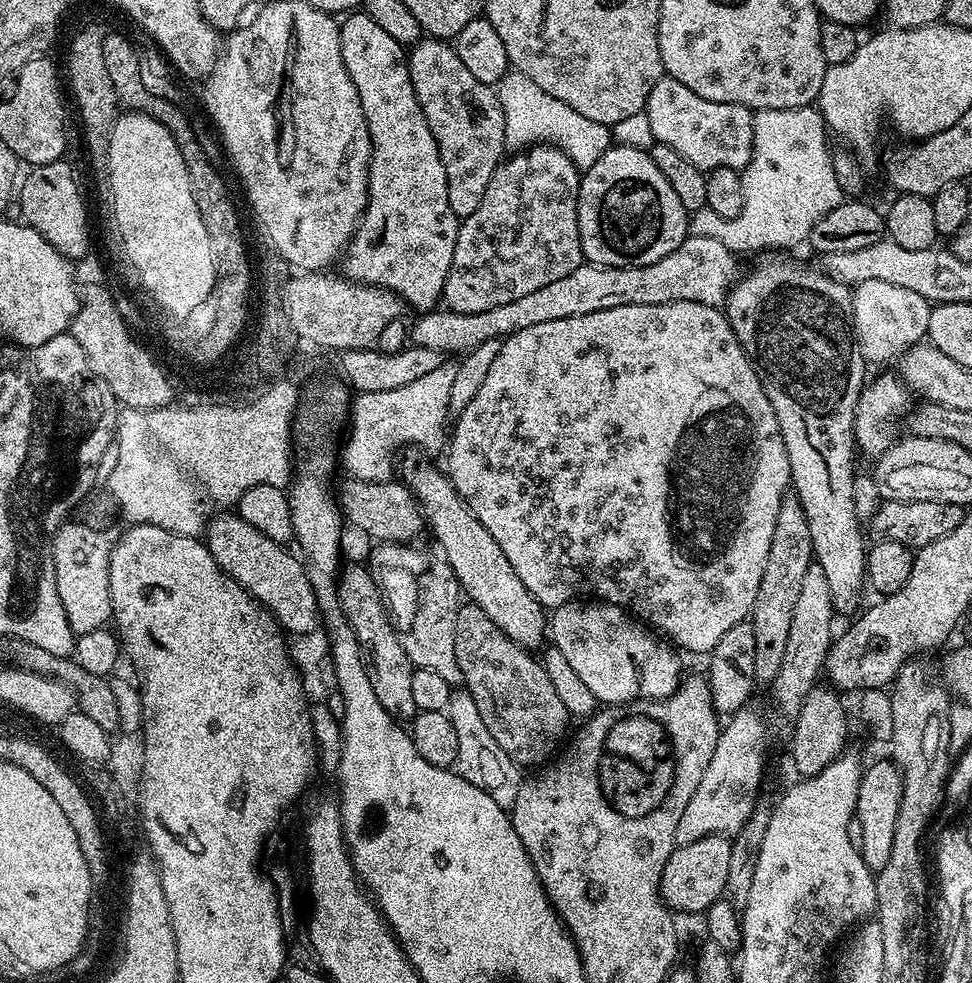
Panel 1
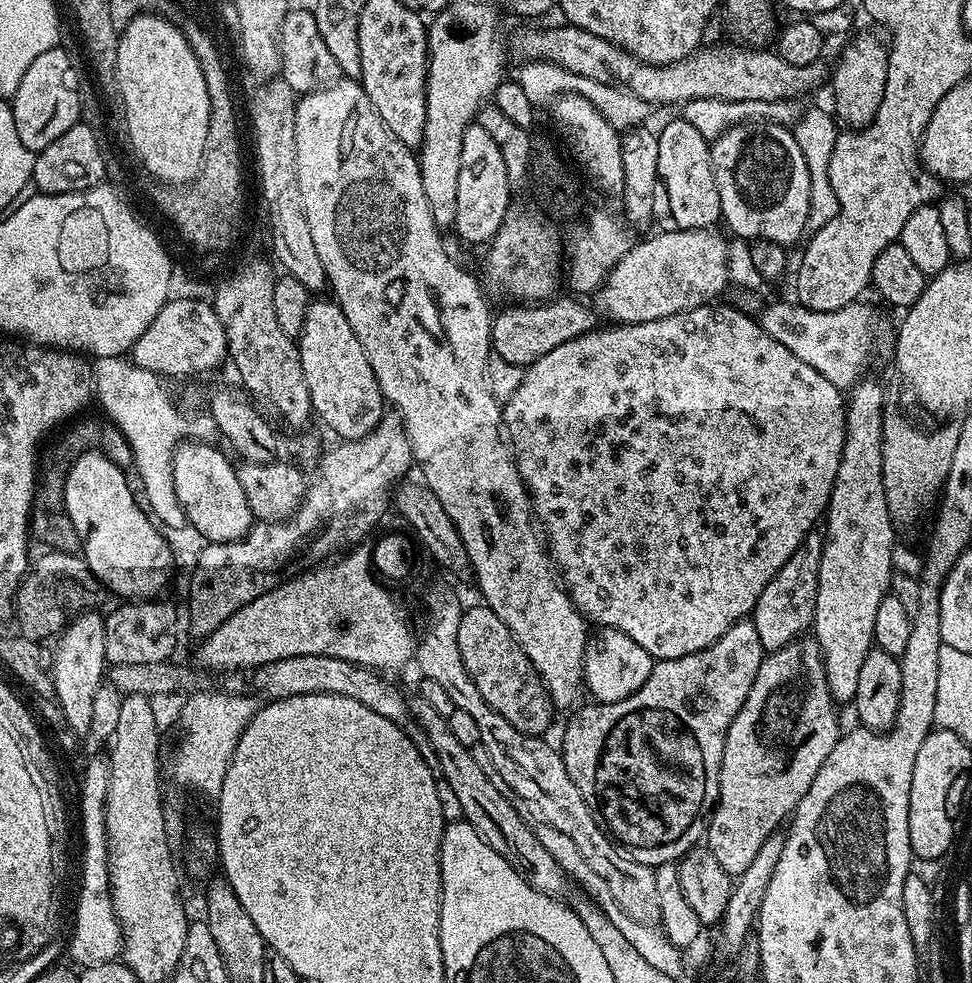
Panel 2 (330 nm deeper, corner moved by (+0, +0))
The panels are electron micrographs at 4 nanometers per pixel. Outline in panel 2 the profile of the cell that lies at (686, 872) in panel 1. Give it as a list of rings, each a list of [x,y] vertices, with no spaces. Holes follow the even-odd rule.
[[[797,638],[779,648],[777,652],[769,652],[765,655],[764,660],[758,666],[758,674],[754,674],[754,686],[750,686],[750,694],[746,694],[746,702],[742,702],[742,710],[738,710],[734,722],[730,722],[730,730],[726,734],[726,746],[722,750],[720,796],[716,799],[716,807],[712,809],[711,817],[706,825],[706,847],[714,854],[718,866],[727,876],[733,878],[740,876],[742,870],[746,870],[746,866],[754,862],[754,854],[762,850],[762,842],[766,842],[766,838],[770,838],[770,834],[777,831],[791,817],[798,802],[802,802],[806,790],[810,790],[810,782],[814,782],[822,762],[830,758],[830,750],[834,750],[834,746],[840,741],[842,735],[842,727],[840,728],[840,720],[836,717],[836,711],[838,711],[837,705],[832,699],[826,682],[824,659],[820,657],[820,647],[816,645],[815,639]]]

